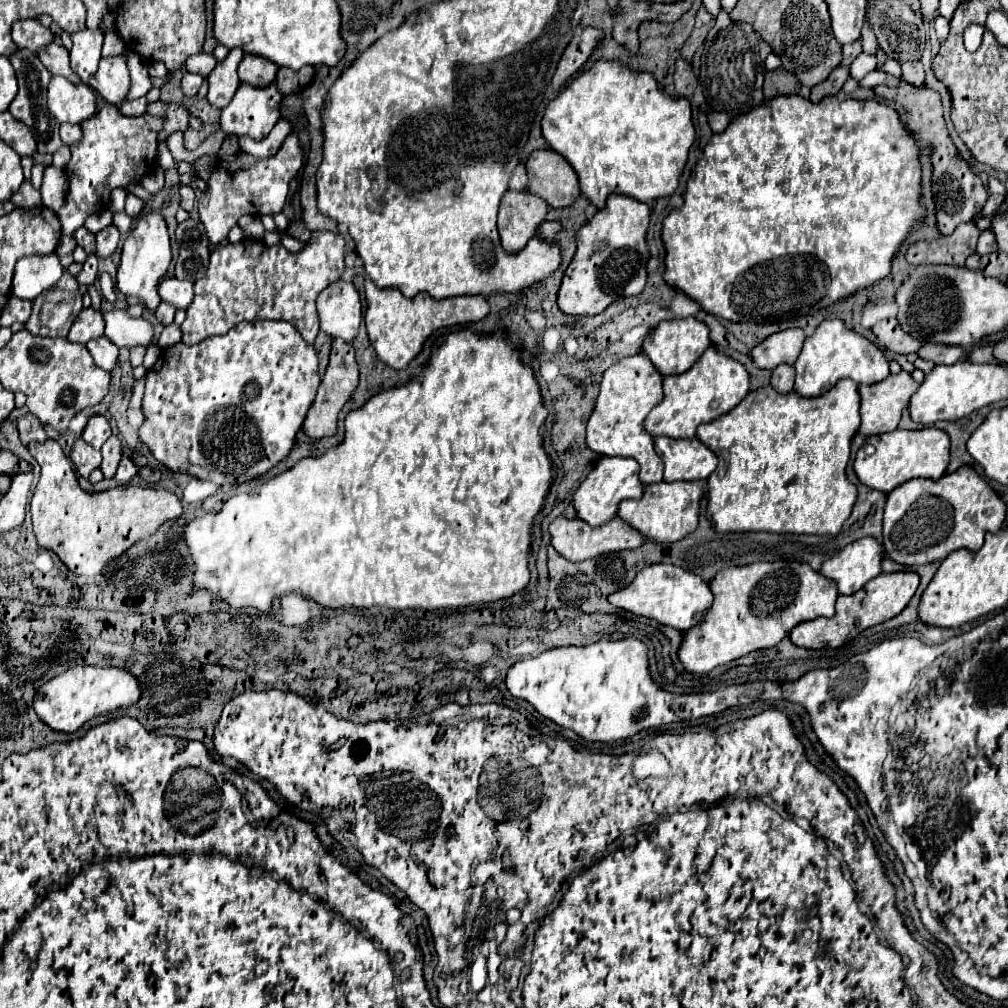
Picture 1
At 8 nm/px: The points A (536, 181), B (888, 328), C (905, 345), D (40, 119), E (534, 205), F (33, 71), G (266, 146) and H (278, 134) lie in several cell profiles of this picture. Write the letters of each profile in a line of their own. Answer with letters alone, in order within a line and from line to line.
A
B C
D F
E
G H

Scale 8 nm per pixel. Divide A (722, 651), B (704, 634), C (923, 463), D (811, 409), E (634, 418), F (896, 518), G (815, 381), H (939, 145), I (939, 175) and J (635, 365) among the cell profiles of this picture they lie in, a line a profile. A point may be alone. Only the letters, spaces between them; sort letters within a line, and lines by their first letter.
A B
C
D
E J
F
G
H I

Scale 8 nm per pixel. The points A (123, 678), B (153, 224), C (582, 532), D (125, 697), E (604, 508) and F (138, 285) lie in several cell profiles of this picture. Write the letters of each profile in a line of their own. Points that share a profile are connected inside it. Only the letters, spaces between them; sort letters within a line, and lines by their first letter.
A D
B F
C
E

